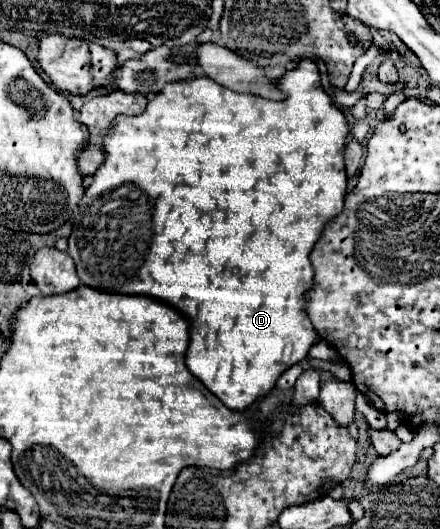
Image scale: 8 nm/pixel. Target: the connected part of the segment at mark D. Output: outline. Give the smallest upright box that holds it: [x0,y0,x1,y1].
[68,60,348,412]

